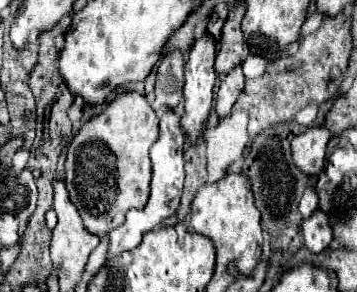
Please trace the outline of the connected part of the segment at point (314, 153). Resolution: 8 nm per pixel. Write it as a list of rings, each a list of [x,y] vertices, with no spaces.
[[[312,126],[306,132],[298,134],[292,140],[292,158],[296,166],[310,176],[318,176],[324,168],[326,146],[330,138],[332,132],[326,126]]]

